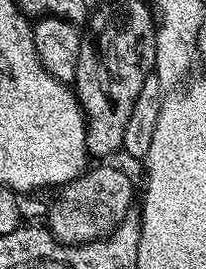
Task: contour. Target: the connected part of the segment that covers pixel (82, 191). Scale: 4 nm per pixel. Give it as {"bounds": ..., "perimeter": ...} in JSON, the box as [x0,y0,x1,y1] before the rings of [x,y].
{"bounds":[46,162,133,245],"perimeter":[[[105,162],[83,171],[71,182],[60,187],[57,198],[50,204],[47,212],[46,229],[59,242],[67,245],[98,241],[111,234],[127,213],[133,202],[133,182],[121,169]]]}

